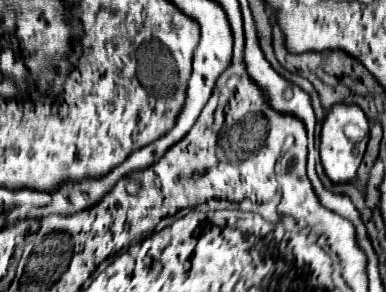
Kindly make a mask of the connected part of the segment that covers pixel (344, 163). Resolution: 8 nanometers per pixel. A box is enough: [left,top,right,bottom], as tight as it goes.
[320,103,370,183]

